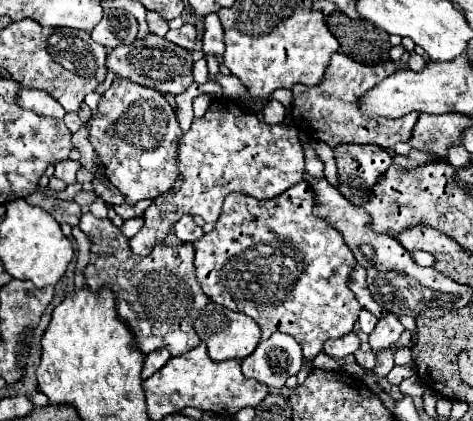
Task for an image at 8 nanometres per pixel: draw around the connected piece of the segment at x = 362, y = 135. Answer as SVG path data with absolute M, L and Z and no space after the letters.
M334 53L320 85L292 87L292 93L294 93L292 117L296 127L302 129L308 137L328 143L332 149L336 149L340 143L358 143L358 145L376 143L376 145L382 145L384 149L390 149L396 143L408 143L412 139L412 129L418 121L416 111L400 119L364 117L358 105L364 93L368 93L374 85L378 85L382 79L396 73L398 69L400 67L394 61L384 61L380 65L364 65L364 63L352 61L344 53Z

